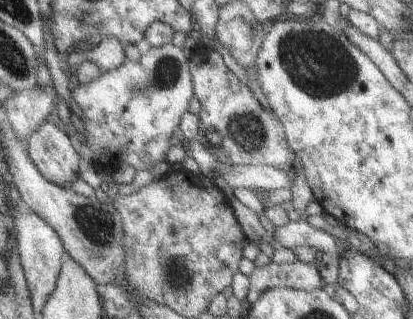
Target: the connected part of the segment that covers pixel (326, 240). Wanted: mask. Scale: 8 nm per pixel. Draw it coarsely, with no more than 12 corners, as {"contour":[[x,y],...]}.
{"contour":[[308,221],[275,227],[280,246],[336,250],[336,237]]}

